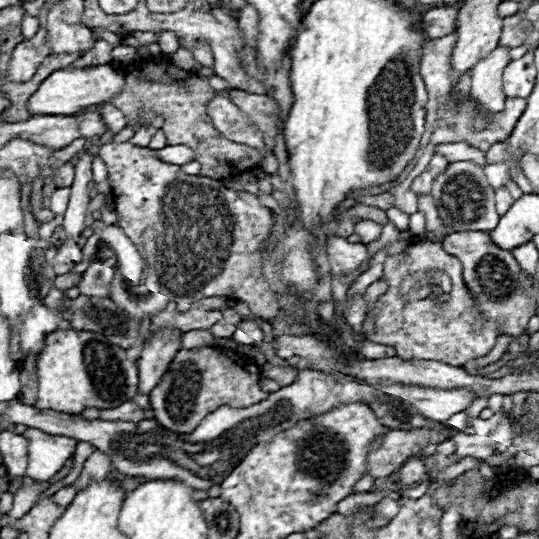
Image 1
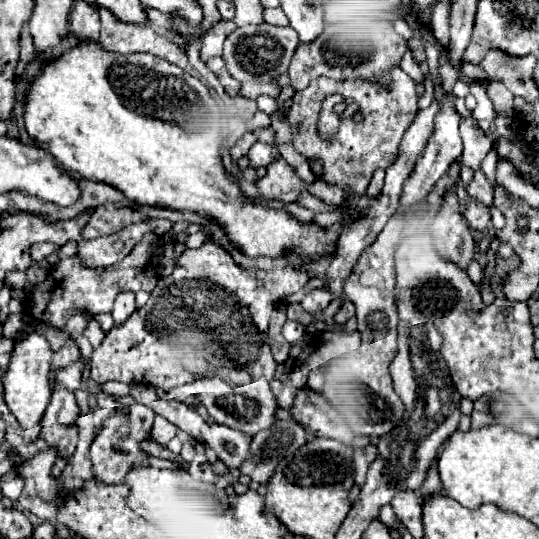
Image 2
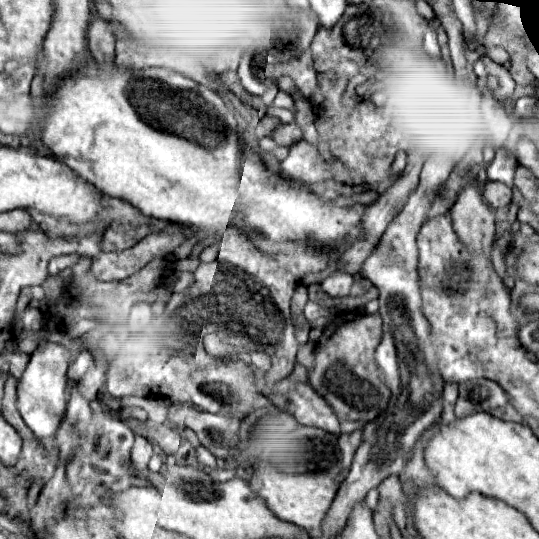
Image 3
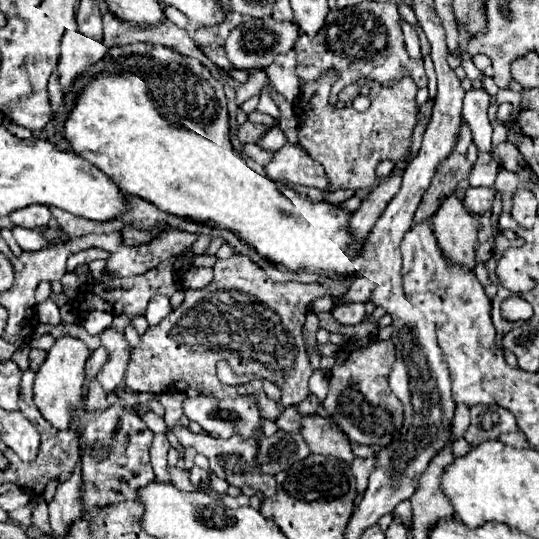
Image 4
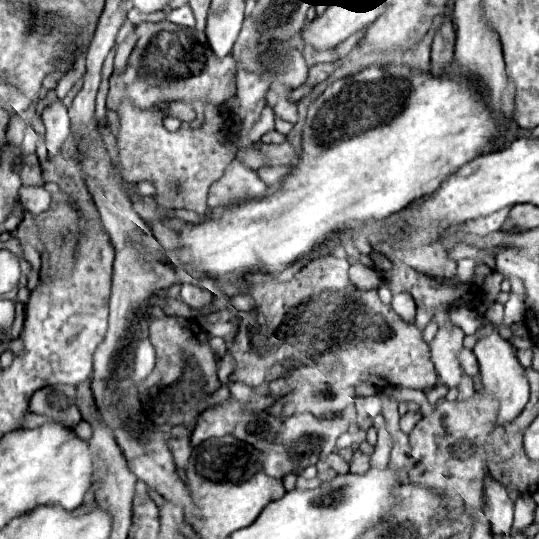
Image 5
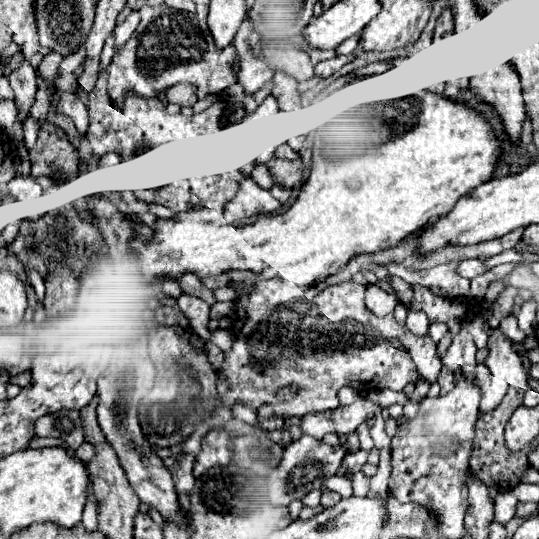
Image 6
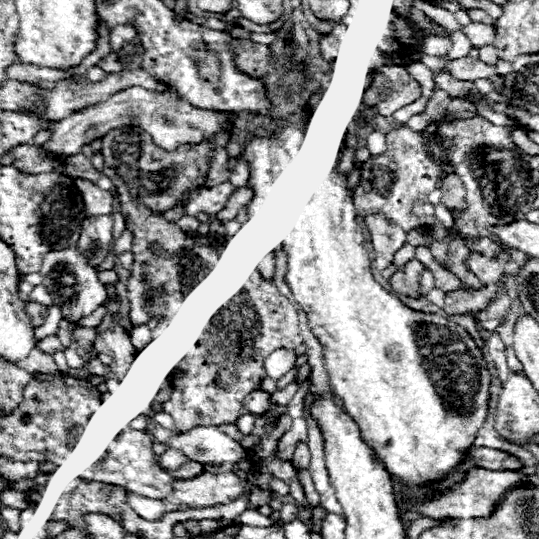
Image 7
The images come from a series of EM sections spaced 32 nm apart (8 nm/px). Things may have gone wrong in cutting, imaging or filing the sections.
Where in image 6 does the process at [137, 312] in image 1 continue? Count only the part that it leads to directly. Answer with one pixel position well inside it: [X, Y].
[342, 420]

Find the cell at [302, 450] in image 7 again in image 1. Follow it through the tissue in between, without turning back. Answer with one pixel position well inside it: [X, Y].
[202, 54]

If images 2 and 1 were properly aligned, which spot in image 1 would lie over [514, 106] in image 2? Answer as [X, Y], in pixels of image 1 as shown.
[530, 468]

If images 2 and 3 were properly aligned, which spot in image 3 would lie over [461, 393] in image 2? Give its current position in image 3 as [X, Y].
[446, 380]

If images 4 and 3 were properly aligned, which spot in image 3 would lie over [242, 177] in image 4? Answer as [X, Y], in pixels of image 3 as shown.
[224, 182]

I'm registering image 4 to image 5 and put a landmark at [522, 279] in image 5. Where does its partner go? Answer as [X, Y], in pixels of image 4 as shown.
[40, 281]

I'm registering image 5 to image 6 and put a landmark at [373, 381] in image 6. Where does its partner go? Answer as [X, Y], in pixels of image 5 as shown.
[388, 376]

